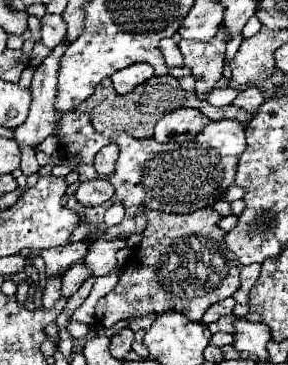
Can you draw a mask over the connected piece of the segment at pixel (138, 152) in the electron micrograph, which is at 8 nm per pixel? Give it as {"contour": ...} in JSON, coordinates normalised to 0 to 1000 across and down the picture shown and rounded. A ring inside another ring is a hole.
{"contour":[[[823,332],[726,337],[670,386],[649,392],[545,392],[538,381],[469,381],[434,364],[392,375],[392,386],[413,397],[413,436],[385,479],[399,507],[385,556],[295,573],[288,562],[267,562],[247,518],[233,523],[233,567],[274,589],[274,605],[316,616],[309,644],[372,660],[434,655],[462,638],[503,633],[510,605],[469,600],[476,589],[490,589],[490,562],[566,584],[635,589],[767,551],[781,523],[816,501],[823,447],[858,397],[851,342]],[[399,556],[420,556],[434,567],[434,600],[413,616],[378,622],[358,611],[358,584]]]}

